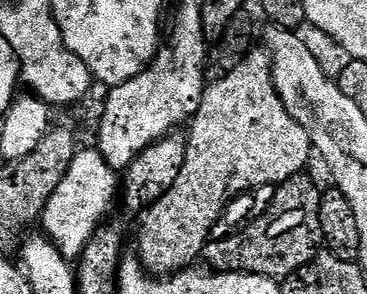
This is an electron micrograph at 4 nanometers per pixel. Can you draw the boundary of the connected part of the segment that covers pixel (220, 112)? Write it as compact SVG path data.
M252 48L247 58L229 71L229 75L212 80L203 90L199 110L189 122L191 133L186 134L187 154L185 167L181 175L153 203L151 208L142 214L143 222L139 225L139 250L137 256L143 262L143 268L152 275L174 275L187 271L196 260L202 258L203 248L212 240L215 224L219 216L227 209L227 204L238 193L246 189L259 189L262 185L278 187L293 175L304 172L308 167L307 160L313 157L313 146L305 127L289 115L281 95L277 95L275 80L271 74L271 58L262 48Z

